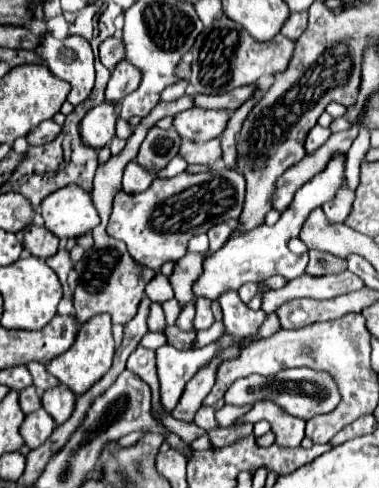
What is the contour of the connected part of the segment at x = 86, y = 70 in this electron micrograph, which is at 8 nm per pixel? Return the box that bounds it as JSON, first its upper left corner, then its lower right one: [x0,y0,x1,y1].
[35,32,95,106]

